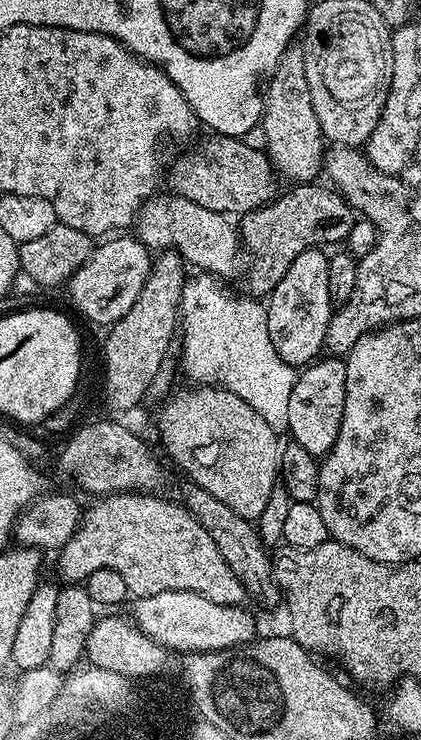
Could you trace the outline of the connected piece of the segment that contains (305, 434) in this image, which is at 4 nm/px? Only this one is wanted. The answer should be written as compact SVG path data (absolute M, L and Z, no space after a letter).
M340 358L317 359L295 377L290 393L289 424L287 431L298 446L322 458L334 446L342 426L342 410L346 402L346 366Z

